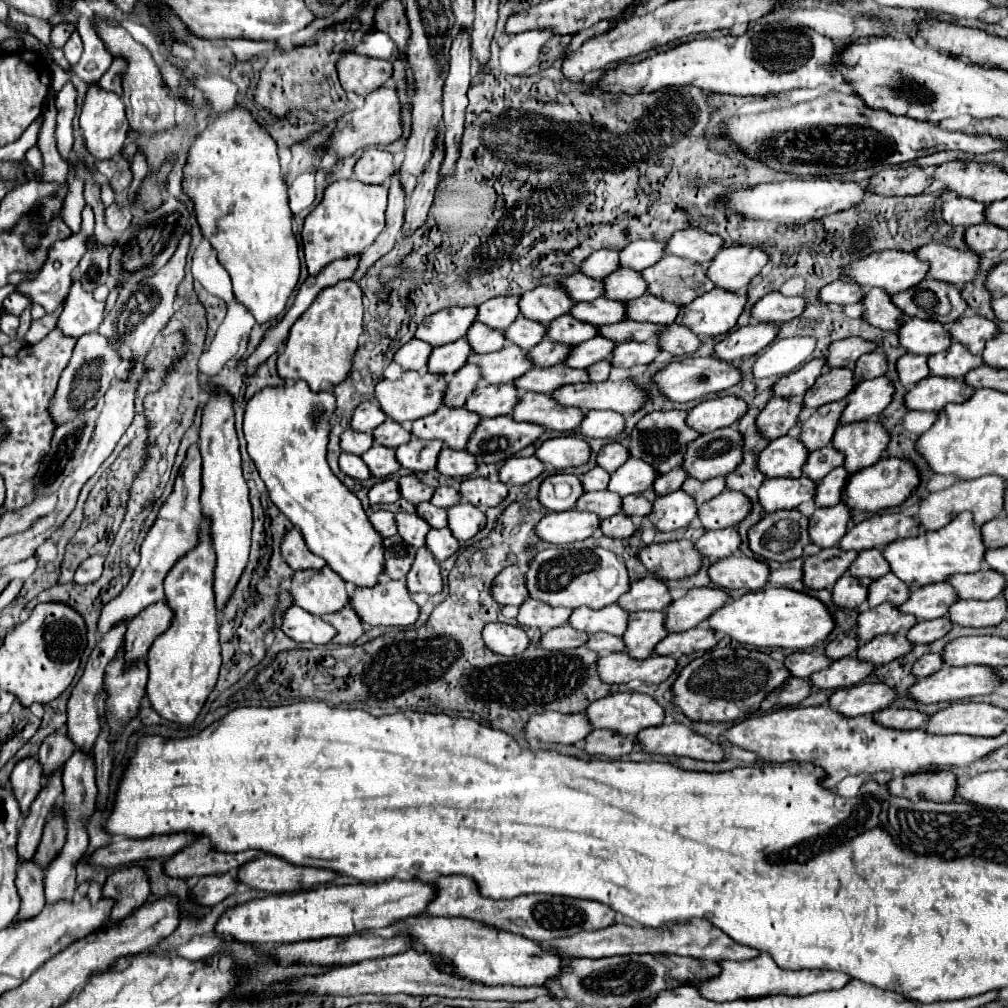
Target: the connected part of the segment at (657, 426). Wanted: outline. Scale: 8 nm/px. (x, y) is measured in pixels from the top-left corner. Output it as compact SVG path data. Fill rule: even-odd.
M654 411L654 413L648 413L644 419L640 419L640 423L630 433L630 437L632 437L630 455L636 459L644 459L658 473L668 473L672 469L682 467L688 443L692 443L694 439L700 437L700 433L686 423L686 417L688 417L688 411Z

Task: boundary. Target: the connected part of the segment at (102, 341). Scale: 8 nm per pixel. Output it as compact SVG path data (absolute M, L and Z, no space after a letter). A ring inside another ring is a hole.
M100 333L82 335L74 347L74 355L68 367L62 371L62 377L58 381L58 391L52 399L52 417L56 417L56 423L58 425L66 423L68 419L80 415L80 411L92 409L108 391L110 381L116 377L116 369L120 363L122 363L120 349L108 337Z

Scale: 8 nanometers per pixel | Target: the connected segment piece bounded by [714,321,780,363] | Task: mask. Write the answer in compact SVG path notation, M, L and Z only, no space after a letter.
M750 321L746 327L738 327L724 341L720 341L714 347L714 355L726 363L732 363L748 355L758 355L776 339L778 331L780 331L780 325L776 323Z

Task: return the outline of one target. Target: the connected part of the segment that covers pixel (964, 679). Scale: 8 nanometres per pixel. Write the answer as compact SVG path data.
M942 667L910 687L910 695L920 703L958 701L976 695L990 695L1000 685L1002 679L992 667Z

